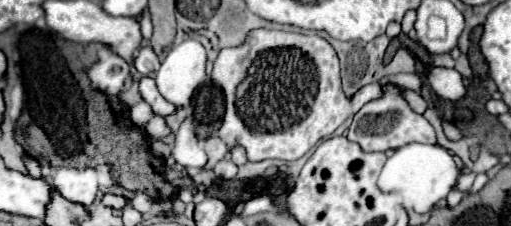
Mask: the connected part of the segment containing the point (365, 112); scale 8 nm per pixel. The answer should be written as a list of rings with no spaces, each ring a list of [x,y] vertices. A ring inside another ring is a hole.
[[[385,86],[383,96],[379,100],[373,100],[365,104],[353,118],[353,124],[347,132],[347,138],[357,142],[365,152],[385,152],[385,150],[395,150],[401,146],[407,146],[411,142],[425,142],[425,144],[435,144],[435,130],[433,126],[421,116],[415,114],[409,104],[403,100],[399,86]],[[397,112],[397,116],[385,116]]]

